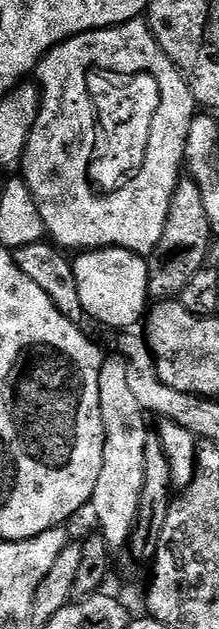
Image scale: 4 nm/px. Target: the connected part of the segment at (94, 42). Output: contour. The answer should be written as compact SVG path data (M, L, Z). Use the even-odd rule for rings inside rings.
M137 17L113 27L81 32L70 40L64 40L39 61L35 69L35 80L41 89L41 109L35 118L35 126L29 135L19 168L20 171L25 171L22 172L23 178L35 198L35 206L39 206L46 233L65 250L126 248L137 256L152 257L153 251L159 246L159 238L163 238L163 226L167 226L171 194L177 181L183 176L187 136L190 134L191 122L199 110L185 76L159 46L148 21ZM92 71L103 71L126 78L133 75L153 76L160 84L159 107L152 118L147 154L141 171L126 180L120 188L102 192L95 190L89 178L89 167L99 144L97 113L93 110L93 100L89 96L89 73Z

